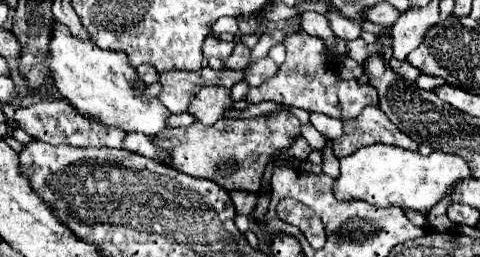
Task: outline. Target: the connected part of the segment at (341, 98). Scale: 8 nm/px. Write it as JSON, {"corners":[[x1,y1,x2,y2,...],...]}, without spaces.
{"corners":[[296,31,292,35,286,35,282,43,286,47,286,61,280,65,274,77,266,79,260,87,252,87,248,91,248,103,276,101,280,105,324,113,340,121,354,119,362,113,364,107,378,105,378,91,370,83,362,85,358,83,358,79,342,79,338,75,338,69,328,65,330,49,326,47,324,39,308,35,306,31]]}

